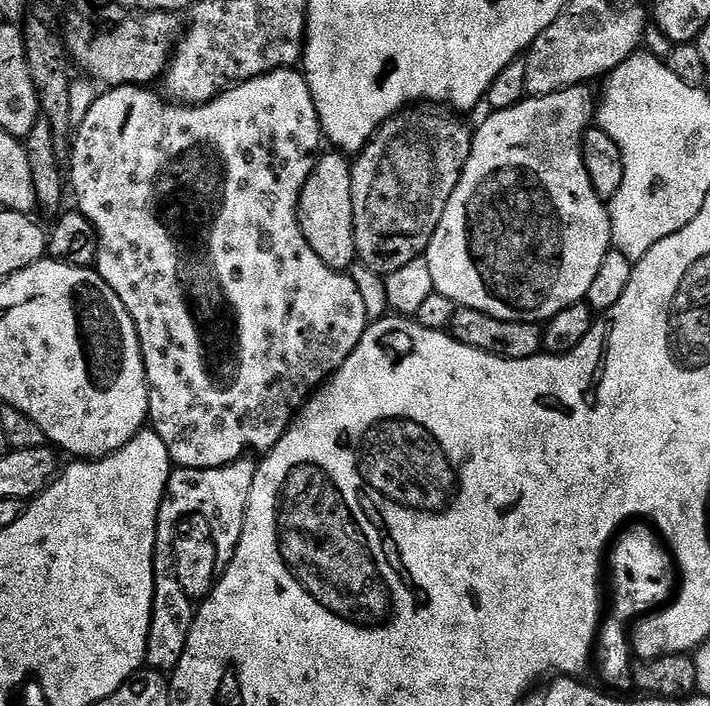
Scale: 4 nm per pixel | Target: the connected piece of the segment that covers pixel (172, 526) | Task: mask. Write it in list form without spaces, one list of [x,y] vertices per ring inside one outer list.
[[[241,458],[221,468],[176,468],[172,477],[168,479],[155,528],[155,602],[152,603],[151,628],[147,638],[147,658],[145,660],[149,669],[166,674],[176,668],[178,662],[181,661],[182,650],[186,646],[186,638],[189,637],[195,616],[193,601],[182,590],[174,570],[173,544],[176,541],[177,526],[187,518],[202,518],[212,531],[218,562],[221,566],[228,565],[234,558],[236,548],[240,545],[240,539],[242,538],[242,526],[244,525],[246,506],[250,498],[250,486],[254,486],[256,466],[257,461],[255,459]]]

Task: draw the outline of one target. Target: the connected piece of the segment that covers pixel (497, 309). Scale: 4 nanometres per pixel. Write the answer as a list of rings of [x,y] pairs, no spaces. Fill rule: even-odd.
[[[575,84],[572,88],[564,88],[554,94],[525,98],[518,106],[488,114],[481,122],[480,129],[475,129],[470,158],[458,186],[454,186],[454,194],[450,194],[450,202],[446,202],[446,214],[442,214],[442,222],[438,222],[438,230],[434,230],[434,238],[430,238],[426,253],[435,292],[450,298],[459,307],[482,310],[482,314],[490,314],[494,318],[510,322],[531,324],[546,322],[554,318],[558,310],[566,310],[566,306],[579,304],[587,297],[594,277],[602,266],[602,258],[606,258],[612,248],[612,223],[608,210],[605,201],[598,198],[594,186],[590,186],[590,174],[586,174],[586,162],[582,158],[584,132],[594,120],[594,92],[592,96],[590,89],[591,87]]]

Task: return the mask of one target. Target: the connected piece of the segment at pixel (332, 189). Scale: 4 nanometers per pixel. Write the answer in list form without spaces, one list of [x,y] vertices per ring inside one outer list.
[[[325,151],[317,159],[310,178],[306,178],[306,186],[302,186],[296,217],[310,250],[314,250],[314,254],[318,254],[318,258],[335,272],[347,273],[358,260],[354,242],[352,164],[343,151],[328,151],[332,152]]]

